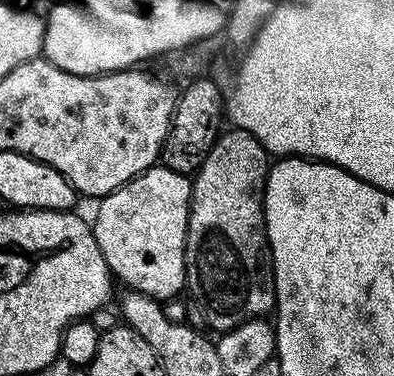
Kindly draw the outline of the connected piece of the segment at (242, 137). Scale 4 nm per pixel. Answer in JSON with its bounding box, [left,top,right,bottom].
[185,128,275,331]

